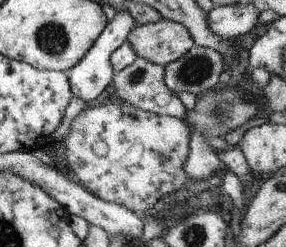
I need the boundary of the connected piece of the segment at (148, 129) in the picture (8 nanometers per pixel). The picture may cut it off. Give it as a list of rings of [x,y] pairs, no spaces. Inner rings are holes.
[[[108,102],[76,114],[61,141],[66,164],[84,189],[141,215],[160,198],[190,186],[192,179],[182,170],[189,134],[190,128],[179,117],[146,112],[126,102]]]

